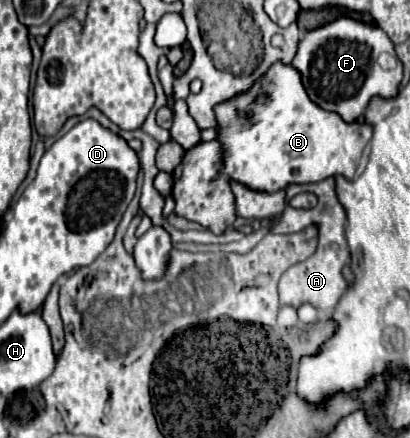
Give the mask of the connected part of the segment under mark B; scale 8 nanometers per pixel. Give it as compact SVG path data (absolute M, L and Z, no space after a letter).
M276 62L260 80L256 80L256 84L248 92L218 104L214 110L218 116L218 132L220 132L218 140L222 144L224 154L224 164L220 172L228 180L236 180L260 192L276 192L286 188L288 184L320 182L336 174L352 180L360 156L364 152L364 146L370 142L374 130L366 122L348 124L338 114L318 108L308 98L298 70L294 70L292 66L284 66L282 62Z

